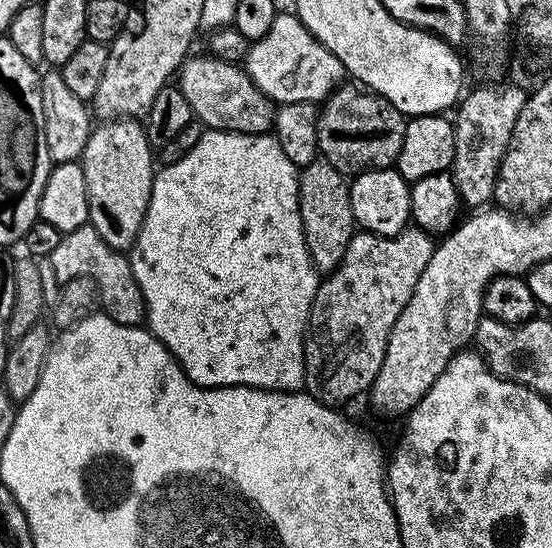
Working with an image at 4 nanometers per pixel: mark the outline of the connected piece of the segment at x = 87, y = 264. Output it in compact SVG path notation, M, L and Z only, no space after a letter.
M85 224L73 231L63 234L61 243L49 255L38 258L41 271L41 287L44 302L54 303L59 300L59 291L69 279L88 277L97 283L99 288L99 304L106 316L112 317L122 325L142 326L147 308L141 295L141 287L137 287L137 279L131 270L131 262L120 250L109 247L97 227Z

